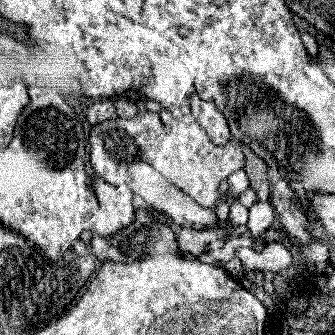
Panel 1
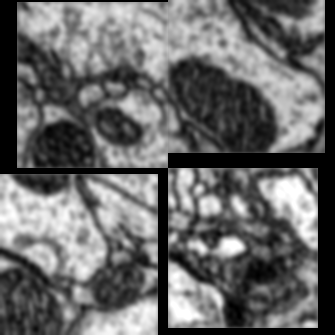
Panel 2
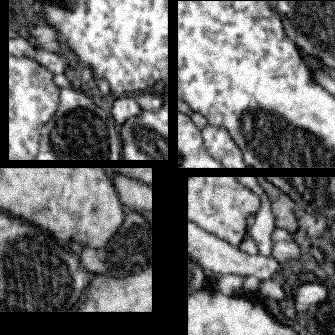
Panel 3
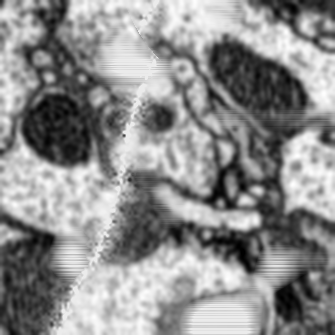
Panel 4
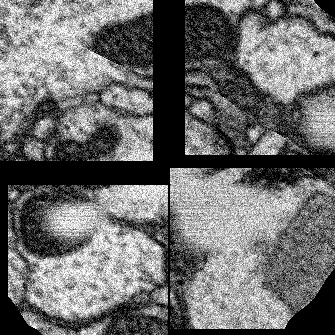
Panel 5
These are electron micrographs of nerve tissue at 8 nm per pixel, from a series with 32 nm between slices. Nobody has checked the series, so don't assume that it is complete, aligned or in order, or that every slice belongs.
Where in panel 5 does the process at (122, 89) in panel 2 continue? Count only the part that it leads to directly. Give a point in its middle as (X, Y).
(43, 128)

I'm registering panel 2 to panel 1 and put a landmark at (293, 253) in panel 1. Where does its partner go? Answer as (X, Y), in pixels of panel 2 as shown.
(246, 240)

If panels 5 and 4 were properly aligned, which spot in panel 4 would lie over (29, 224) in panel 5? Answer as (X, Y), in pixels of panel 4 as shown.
(42, 112)

